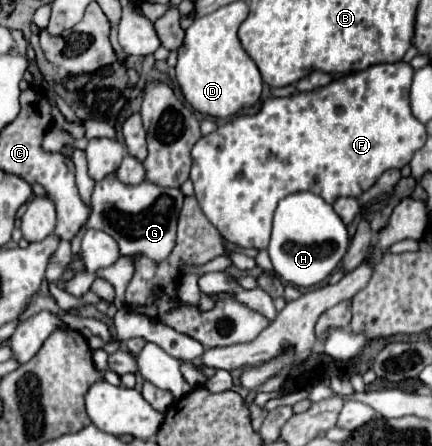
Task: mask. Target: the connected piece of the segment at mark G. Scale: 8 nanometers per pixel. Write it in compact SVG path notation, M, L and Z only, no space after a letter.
M109 174L95 184L91 194L91 216L87 228L97 228L107 232L119 246L119 252L143 252L155 262L165 260L175 246L177 218L183 206L183 194L177 188L161 188L151 182L141 182L137 186L125 186Z

